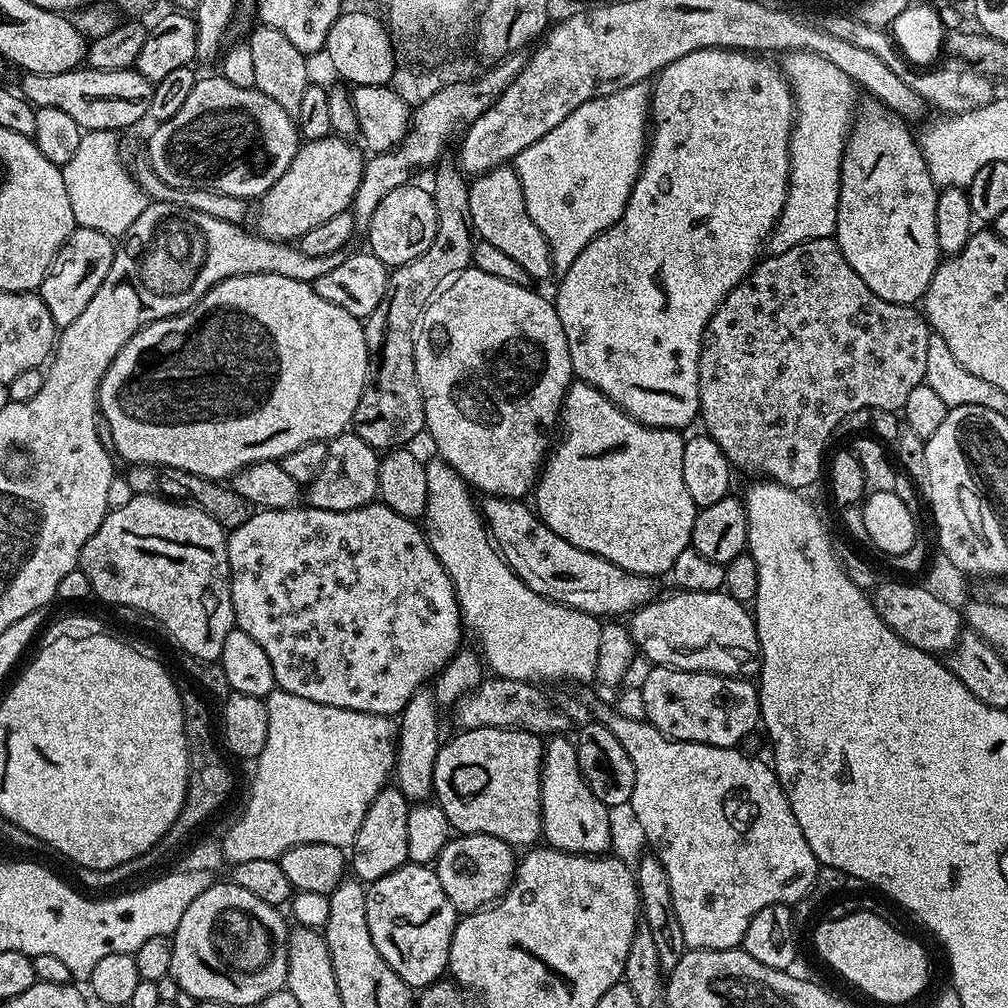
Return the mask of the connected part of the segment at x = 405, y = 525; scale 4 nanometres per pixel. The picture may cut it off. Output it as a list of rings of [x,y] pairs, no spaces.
[[[373,502],[354,510],[318,510],[311,506],[256,510],[250,519],[242,522],[242,526],[231,529],[227,537],[228,574],[232,577],[230,594],[236,615],[235,627],[250,634],[250,638],[254,638],[254,642],[266,650],[266,658],[270,658],[270,666],[274,666],[276,688],[281,692],[298,694],[298,698],[310,698],[312,702],[340,707],[342,710],[392,718],[403,712],[412,695],[425,687],[461,651],[462,617],[452,580],[446,574],[442,562],[438,562],[421,525],[390,510],[383,502]]]

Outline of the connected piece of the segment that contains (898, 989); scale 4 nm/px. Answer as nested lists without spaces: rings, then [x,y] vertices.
[[[854,910],[850,914],[847,914],[844,918],[835,919],[833,921],[827,919],[821,919],[821,924],[817,926],[816,933],[813,934],[812,940],[816,943],[816,952],[841,976],[844,980],[849,980],[854,987],[860,992],[865,992],[868,996],[873,996],[876,1000],[881,1000],[884,1004],[904,1004],[907,1000],[912,1000],[924,987],[928,984],[928,956],[924,953],[924,948],[915,940],[912,936],[907,936],[900,928],[895,928],[890,921],[884,916],[879,916],[879,911],[865,911],[865,910]]]

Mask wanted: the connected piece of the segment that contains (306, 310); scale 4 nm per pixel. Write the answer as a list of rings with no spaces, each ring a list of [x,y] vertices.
[[[242,274],[231,276],[218,282],[194,306],[176,316],[168,316],[165,320],[155,320],[145,328],[133,334],[130,342],[122,346],[122,350],[110,362],[106,374],[100,380],[98,412],[108,423],[108,432],[112,435],[111,447],[116,447],[115,455],[121,456],[132,466],[155,466],[157,469],[177,468],[190,474],[198,474],[207,480],[227,481],[236,475],[241,468],[249,464],[257,464],[263,460],[279,461],[290,450],[298,450],[298,446],[306,446],[306,442],[325,442],[340,435],[351,425],[354,410],[358,410],[358,402],[362,398],[362,390],[368,385],[368,347],[364,337],[364,326],[361,317],[342,310],[342,306],[334,306],[334,302],[326,302],[316,293],[312,284],[294,278],[282,278],[282,274]]]

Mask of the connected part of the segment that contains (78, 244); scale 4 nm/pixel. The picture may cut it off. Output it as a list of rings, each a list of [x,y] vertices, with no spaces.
[[[76,227],[70,234],[68,241],[58,250],[48,276],[41,282],[38,289],[40,301],[50,310],[50,318],[56,324],[57,329],[63,330],[90,306],[90,298],[98,294],[98,286],[110,274],[112,260],[116,257],[117,245],[113,237],[106,234],[98,234],[98,230]]]

